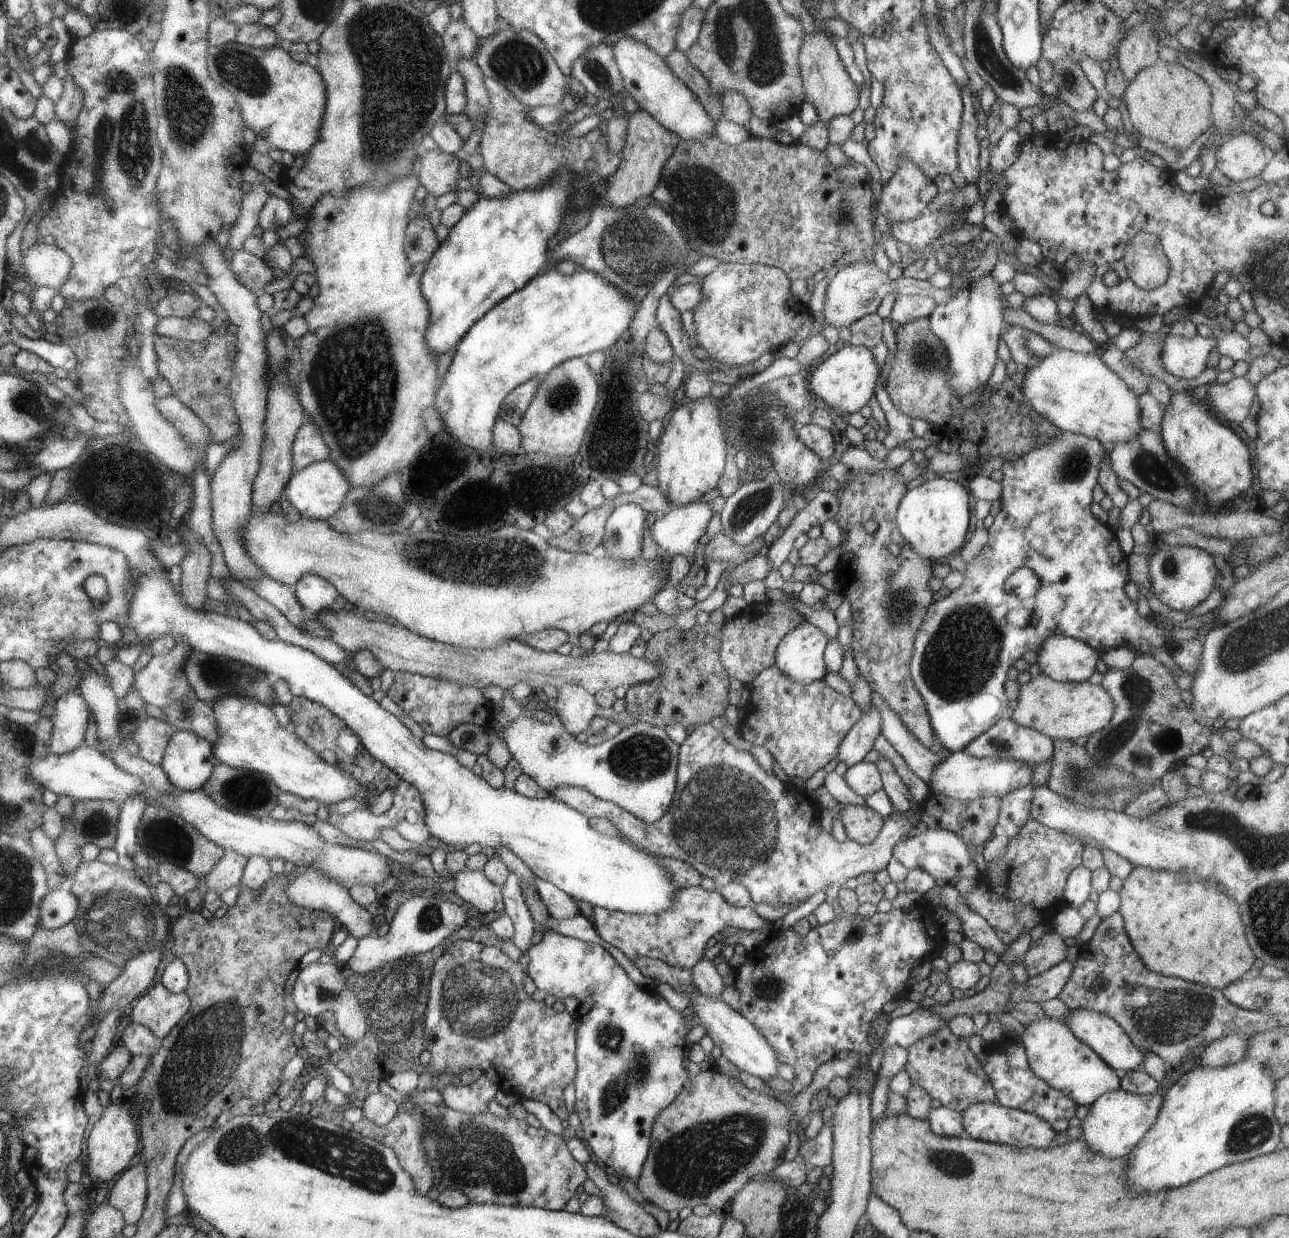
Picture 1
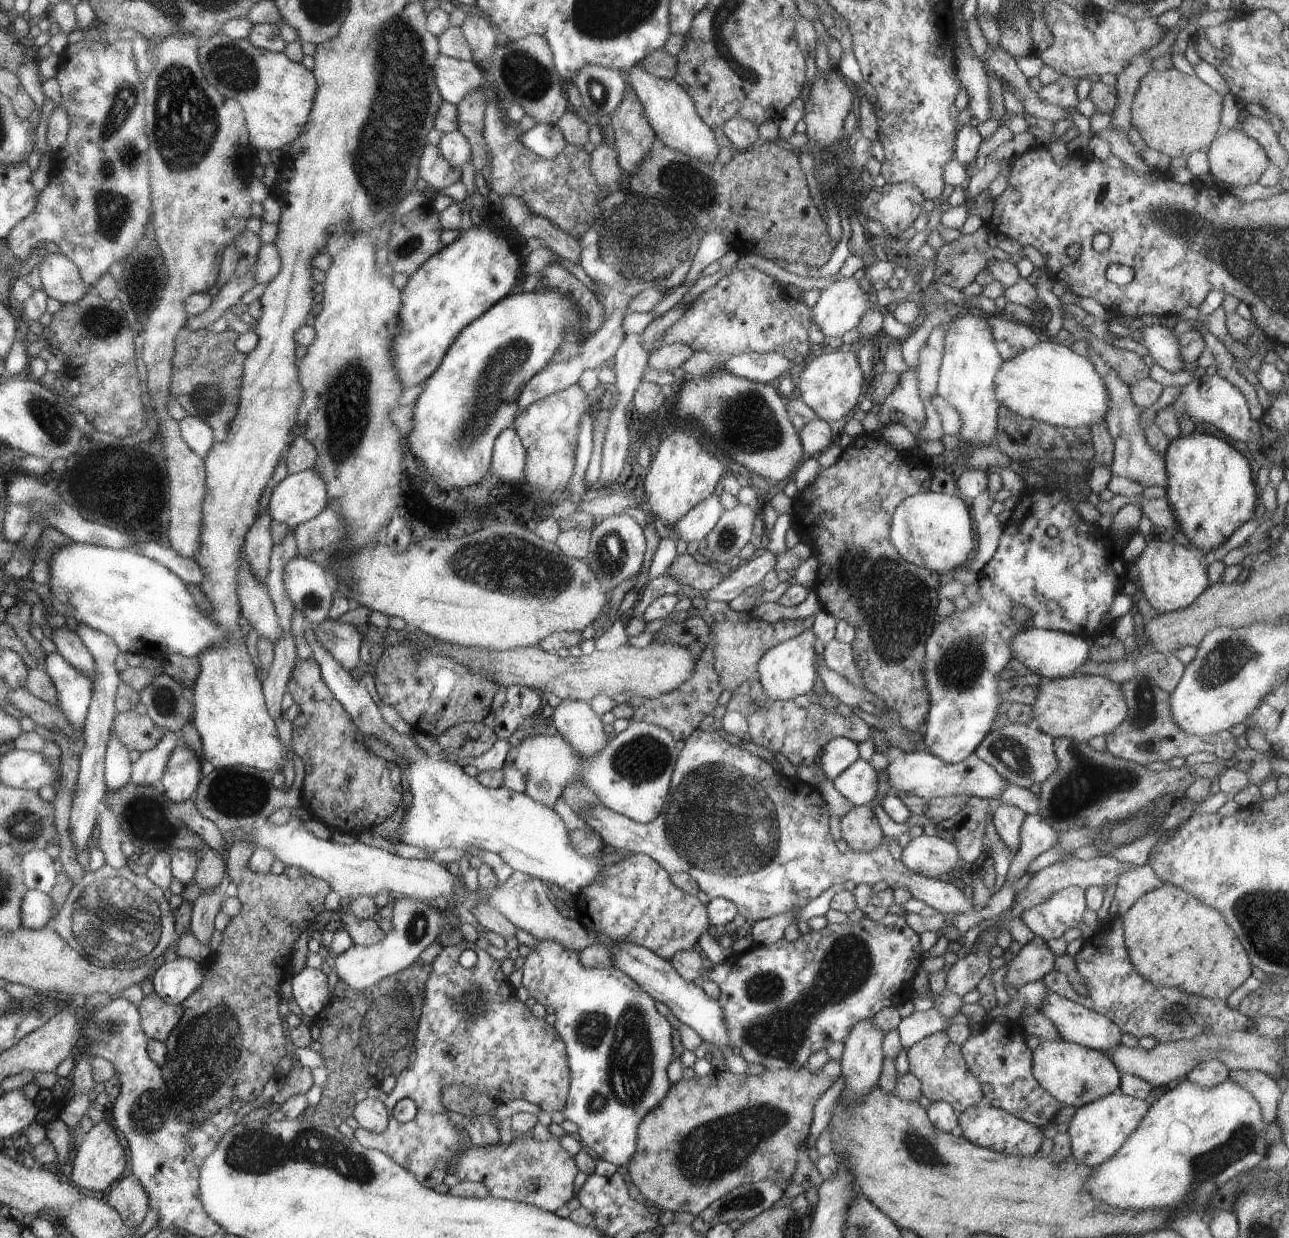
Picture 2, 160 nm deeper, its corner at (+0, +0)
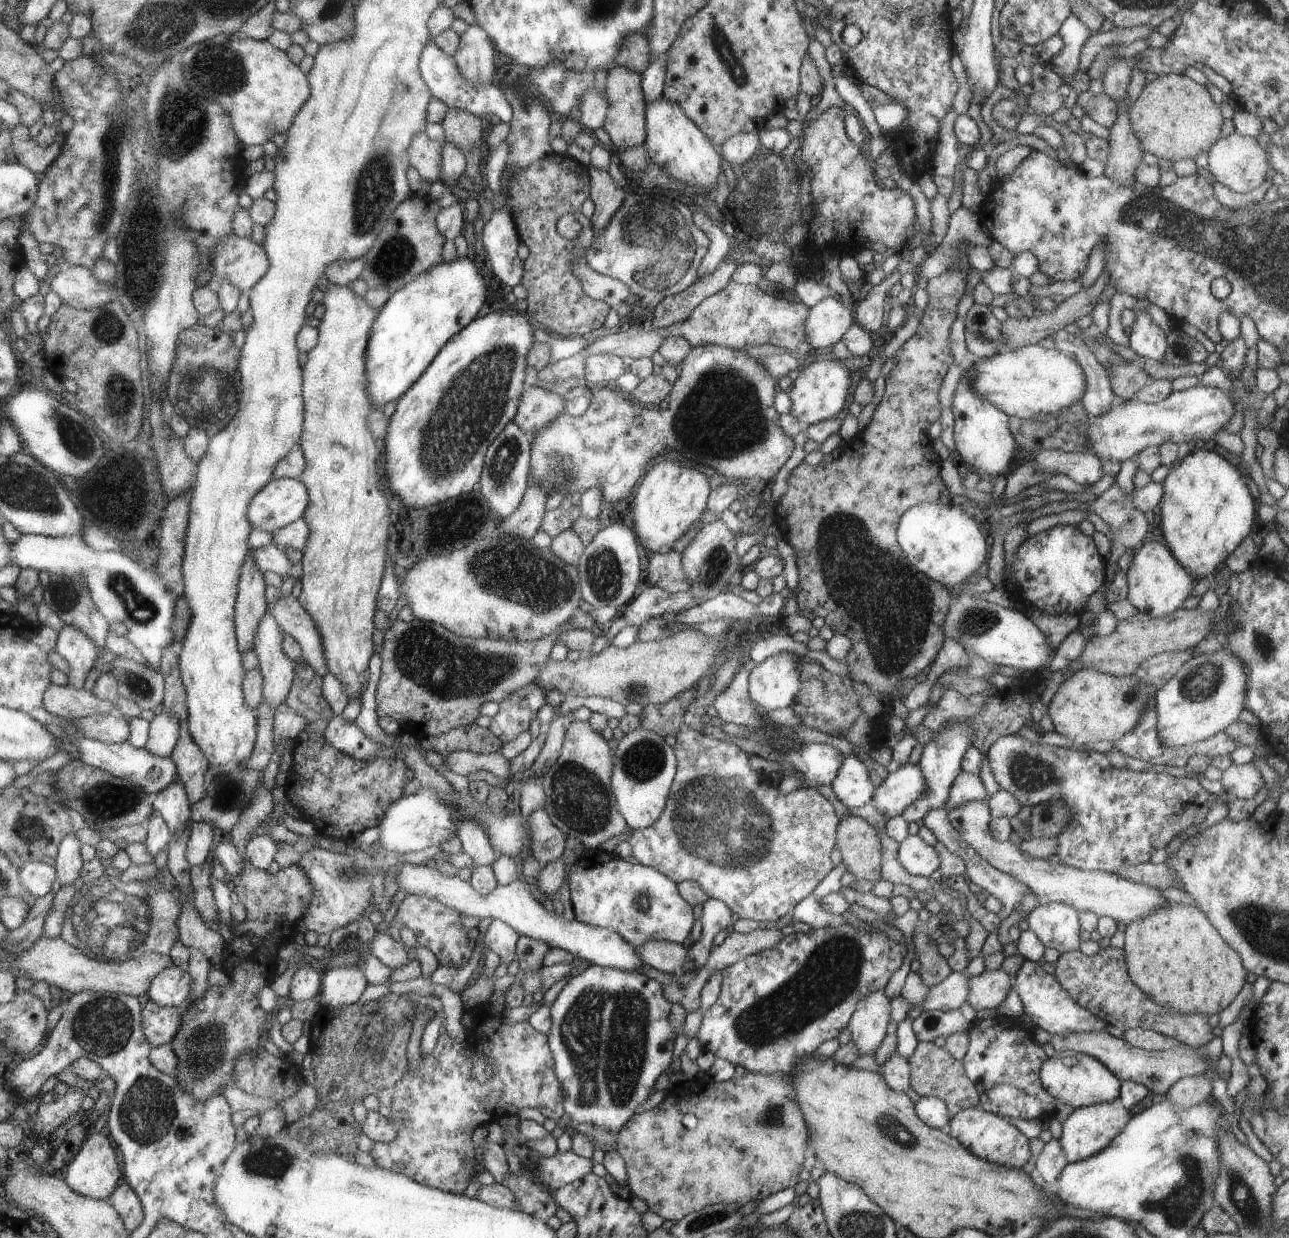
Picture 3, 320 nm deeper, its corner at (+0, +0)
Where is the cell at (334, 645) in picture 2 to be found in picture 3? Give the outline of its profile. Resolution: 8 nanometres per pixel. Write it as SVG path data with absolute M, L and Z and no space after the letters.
M281 595L267 604L267 612L277 620L281 630L292 635L302 649L301 656L322 678L327 673L321 636L315 620L293 595Z

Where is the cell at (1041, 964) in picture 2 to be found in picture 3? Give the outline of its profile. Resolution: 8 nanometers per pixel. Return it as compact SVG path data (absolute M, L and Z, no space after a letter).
M1001 969L989 971L969 978L969 989L965 1002L977 1011L982 1009L996 1010L1012 988L1014 981Z

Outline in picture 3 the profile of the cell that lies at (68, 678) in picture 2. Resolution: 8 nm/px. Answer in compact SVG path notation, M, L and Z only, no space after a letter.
M64 625L58 634L56 652L68 662L70 686L84 689L84 682L89 678L91 669L101 650L99 646L77 626Z

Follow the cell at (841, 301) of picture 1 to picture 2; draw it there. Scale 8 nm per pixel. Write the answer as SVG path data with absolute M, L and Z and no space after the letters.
M858 276L842 278L822 290L818 302L810 309L814 328L825 338L838 338L859 325L860 317L868 310L883 310L868 301L868 294L857 284Z

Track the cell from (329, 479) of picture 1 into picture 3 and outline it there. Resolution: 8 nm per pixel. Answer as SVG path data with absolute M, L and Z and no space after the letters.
M274 476L267 486L251 500L247 517L254 530L272 533L302 517L308 503L310 503L310 497L307 488L298 479L288 477L277 479Z

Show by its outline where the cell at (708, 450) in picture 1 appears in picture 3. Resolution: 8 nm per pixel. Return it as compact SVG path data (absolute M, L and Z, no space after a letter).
M656 460L654 461L642 476L639 484L636 486L633 494L633 512L634 516L628 520L632 530L637 536L637 540L643 552L649 551L666 554L672 550L674 542L690 530L690 526L699 524L700 516L707 510L707 500L711 488L708 477L692 468L686 468L679 462L672 460Z

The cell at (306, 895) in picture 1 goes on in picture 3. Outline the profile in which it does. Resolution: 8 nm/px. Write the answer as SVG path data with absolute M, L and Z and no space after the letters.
M383 928L378 930L375 940L371 944L371 954L392 970L402 968L413 960L408 955L403 942L392 939Z

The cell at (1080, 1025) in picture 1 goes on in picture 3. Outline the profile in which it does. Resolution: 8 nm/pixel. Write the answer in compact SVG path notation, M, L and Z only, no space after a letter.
M1024 961L1016 974L1014 990L1023 1004L1023 1016L1030 1017L1035 1028L1042 1028L1052 1035L1069 1035L1090 1031L1106 1031L1108 1026L1103 1020L1081 1007L1067 990L1061 987L1054 975L1046 973L1040 962Z

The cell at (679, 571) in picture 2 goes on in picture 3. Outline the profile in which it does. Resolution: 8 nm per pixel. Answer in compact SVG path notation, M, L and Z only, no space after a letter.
M672 549L666 554L654 553L648 559L648 582L653 587L671 593L683 593L689 589L689 582L682 564L682 553Z

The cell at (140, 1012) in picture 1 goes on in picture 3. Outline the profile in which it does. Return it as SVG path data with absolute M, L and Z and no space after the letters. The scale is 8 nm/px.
M150 1000L142 1004L141 1025L146 1040L152 1047L170 1043L182 1026L181 1008L157 1005Z

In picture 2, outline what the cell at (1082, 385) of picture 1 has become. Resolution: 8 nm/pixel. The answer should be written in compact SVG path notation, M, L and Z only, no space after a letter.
M1056 340L1038 341L1033 347L1027 348L1010 360L1003 361L996 373L995 395L1000 406L1008 408L1009 411L1059 428L1090 428L1100 421L1105 424L1105 414L1109 405L1108 391L1093 361L1076 354L1070 346L1061 345Z

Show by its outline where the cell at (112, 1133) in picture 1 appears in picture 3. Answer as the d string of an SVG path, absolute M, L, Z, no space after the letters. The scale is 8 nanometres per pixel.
M100 1132L90 1136L81 1147L74 1160L68 1163L68 1169L62 1180L82 1196L97 1201L107 1201L117 1189L116 1184L123 1173L120 1172L120 1166L118 1166L118 1154L112 1142Z

